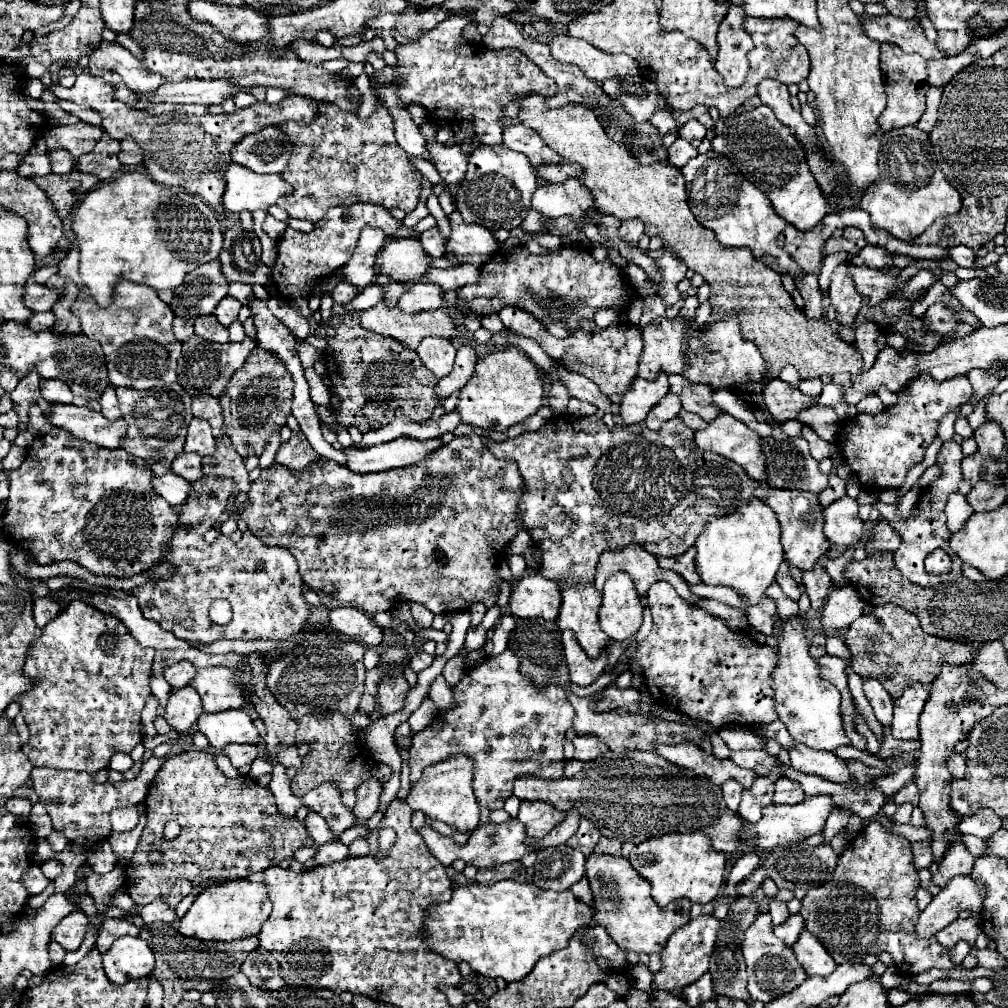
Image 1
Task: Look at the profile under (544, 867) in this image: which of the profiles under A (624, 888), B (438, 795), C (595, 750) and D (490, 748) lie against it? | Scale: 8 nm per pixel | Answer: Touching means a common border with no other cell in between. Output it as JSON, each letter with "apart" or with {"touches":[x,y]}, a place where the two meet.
{"A":{"touches":[584,865]},"B":"apart","C":"apart","D":"apart"}

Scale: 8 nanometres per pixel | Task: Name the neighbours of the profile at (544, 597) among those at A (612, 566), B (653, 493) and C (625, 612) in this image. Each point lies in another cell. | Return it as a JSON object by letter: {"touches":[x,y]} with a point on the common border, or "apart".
{"A":"apart","B":{"touches":[549,579]},"C":"apart"}

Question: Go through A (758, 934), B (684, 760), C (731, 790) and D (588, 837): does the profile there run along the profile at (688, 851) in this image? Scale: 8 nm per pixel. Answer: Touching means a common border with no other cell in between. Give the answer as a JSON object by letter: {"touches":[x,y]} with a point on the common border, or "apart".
{"A":"apart","B":"apart","C":"apart","D":"apart"}

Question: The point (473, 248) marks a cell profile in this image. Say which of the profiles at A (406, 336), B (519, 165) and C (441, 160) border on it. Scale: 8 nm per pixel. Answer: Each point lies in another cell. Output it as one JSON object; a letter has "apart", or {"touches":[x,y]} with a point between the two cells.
{"A":"apart","B":{"touches":[472,222]},"C":"apart"}

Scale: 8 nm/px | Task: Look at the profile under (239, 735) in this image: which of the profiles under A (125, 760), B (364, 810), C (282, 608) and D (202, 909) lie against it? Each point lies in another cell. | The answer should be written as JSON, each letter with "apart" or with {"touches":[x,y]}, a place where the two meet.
{"A":"apart","B":"apart","C":"apart","D":"apart"}

